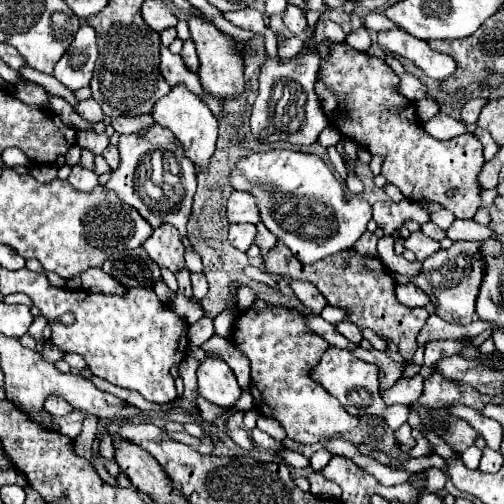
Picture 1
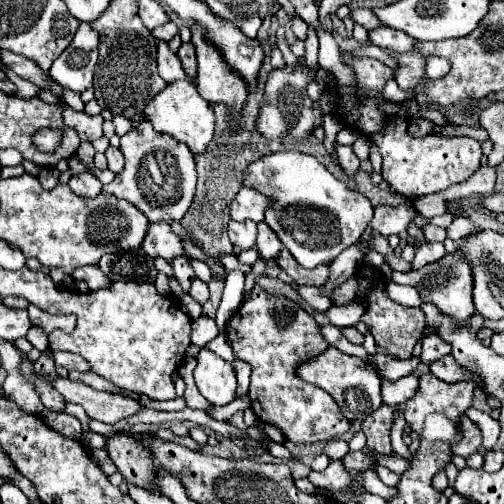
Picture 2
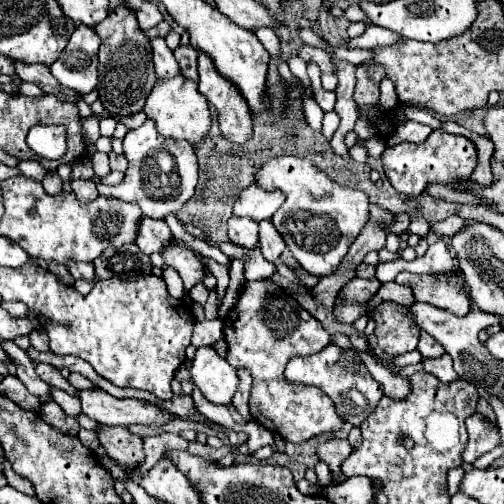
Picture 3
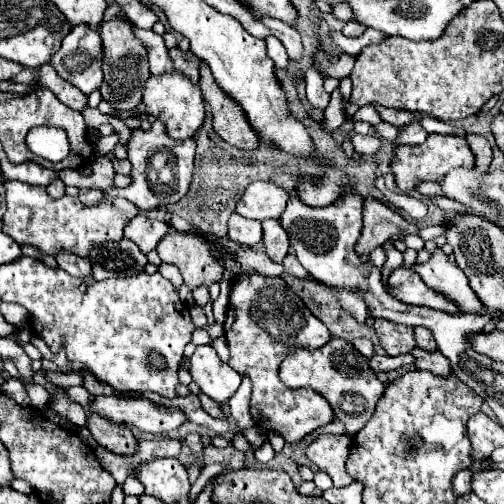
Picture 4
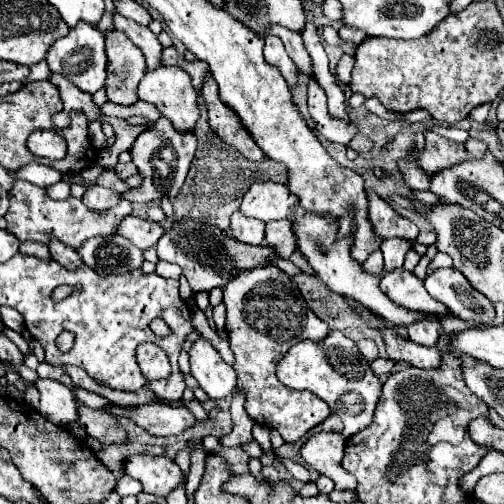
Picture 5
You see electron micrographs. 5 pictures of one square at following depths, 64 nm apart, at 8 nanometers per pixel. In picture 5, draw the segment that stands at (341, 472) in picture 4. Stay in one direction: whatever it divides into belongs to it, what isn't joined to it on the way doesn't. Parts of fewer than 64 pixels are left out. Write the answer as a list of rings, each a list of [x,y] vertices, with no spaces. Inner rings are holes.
[[[312,434],[302,446],[302,458],[308,466],[334,480],[338,490],[354,490],[354,476],[342,468],[346,438],[342,434]]]

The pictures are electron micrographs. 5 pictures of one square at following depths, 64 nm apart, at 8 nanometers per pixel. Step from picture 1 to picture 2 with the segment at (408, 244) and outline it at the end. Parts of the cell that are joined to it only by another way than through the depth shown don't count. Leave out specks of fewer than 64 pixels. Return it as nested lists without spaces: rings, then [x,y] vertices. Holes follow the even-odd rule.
[[[414,242],[412,246],[414,246],[414,250],[416,250],[416,258],[414,258],[414,262],[412,262],[414,270],[422,268],[424,264],[430,264],[430,260],[440,260],[440,256],[446,254],[442,242],[426,242],[426,244]]]

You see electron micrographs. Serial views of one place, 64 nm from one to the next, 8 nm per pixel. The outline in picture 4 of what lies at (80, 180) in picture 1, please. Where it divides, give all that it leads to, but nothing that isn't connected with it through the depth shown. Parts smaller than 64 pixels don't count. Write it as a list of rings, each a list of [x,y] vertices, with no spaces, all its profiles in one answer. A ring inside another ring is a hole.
[[[80,188],[78,198],[82,204],[98,204],[104,198],[104,194],[98,188]]]

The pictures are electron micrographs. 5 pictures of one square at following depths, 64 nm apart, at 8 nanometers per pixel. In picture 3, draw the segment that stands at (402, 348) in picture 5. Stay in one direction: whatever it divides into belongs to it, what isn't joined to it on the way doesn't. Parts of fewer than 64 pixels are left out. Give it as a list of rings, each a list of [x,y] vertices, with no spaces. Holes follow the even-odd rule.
[[[444,354],[440,358],[434,358],[434,360],[422,360],[422,364],[424,364],[426,372],[434,374],[442,382],[460,380],[460,374],[456,374],[456,370],[452,368],[452,358],[448,354]]]

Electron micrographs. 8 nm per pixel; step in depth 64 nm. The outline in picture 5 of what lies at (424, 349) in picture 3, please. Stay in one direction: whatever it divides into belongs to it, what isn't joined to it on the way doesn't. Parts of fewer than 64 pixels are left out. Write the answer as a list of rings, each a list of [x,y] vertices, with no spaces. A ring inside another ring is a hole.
[[[426,320],[426,322],[416,322],[406,326],[410,340],[420,344],[420,346],[436,346],[438,336],[440,336],[440,324],[438,320]]]

